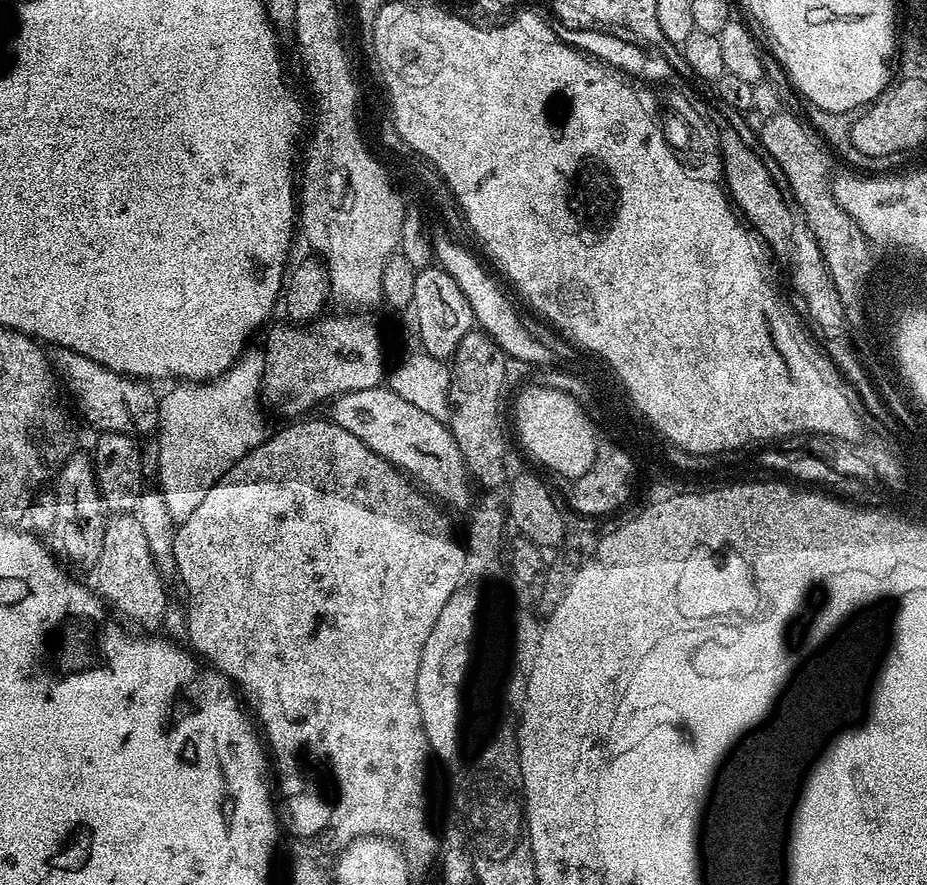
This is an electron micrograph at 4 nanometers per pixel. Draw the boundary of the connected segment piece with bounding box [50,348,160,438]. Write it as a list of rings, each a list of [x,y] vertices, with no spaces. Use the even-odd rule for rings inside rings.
[[[56,348],[53,353],[50,363],[63,387],[72,391],[76,408],[84,415],[86,423],[93,424],[100,432],[121,432],[137,438],[151,437],[159,429],[160,396],[151,388],[151,383],[135,376],[123,376],[78,354],[73,348]]]

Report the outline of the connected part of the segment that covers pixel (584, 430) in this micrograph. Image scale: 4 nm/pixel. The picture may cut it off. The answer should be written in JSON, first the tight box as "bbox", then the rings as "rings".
{"bbox":[516,387,598,478],"rings":[[[560,387],[528,388],[516,400],[516,432],[524,443],[524,448],[540,464],[545,464],[552,472],[560,476],[575,478],[586,474],[596,457],[598,437],[594,429],[594,421],[581,401],[576,400],[570,393],[563,392]]]}

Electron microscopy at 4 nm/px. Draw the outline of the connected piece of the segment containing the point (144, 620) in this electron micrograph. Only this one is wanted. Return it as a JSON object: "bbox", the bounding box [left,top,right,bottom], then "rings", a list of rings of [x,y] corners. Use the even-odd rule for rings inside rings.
{"bbox":[95,514,169,628],"rings":[[[120,514],[109,523],[105,545],[95,566],[99,595],[108,600],[128,620],[144,628],[156,628],[168,608],[169,589],[159,576],[151,556],[150,542],[135,514]]]}

